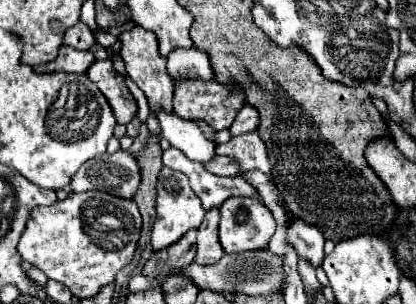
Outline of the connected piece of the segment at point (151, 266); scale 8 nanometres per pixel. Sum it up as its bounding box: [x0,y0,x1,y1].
[143,231,197,281]

